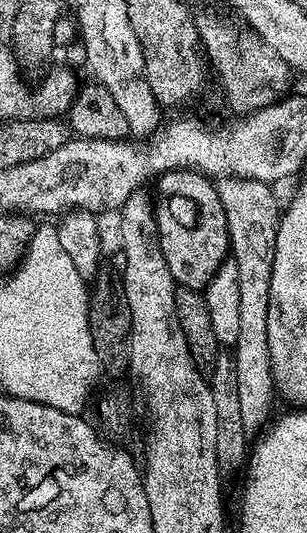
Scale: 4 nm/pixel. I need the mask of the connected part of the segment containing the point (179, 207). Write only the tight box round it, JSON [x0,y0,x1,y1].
[155,169,230,290]

